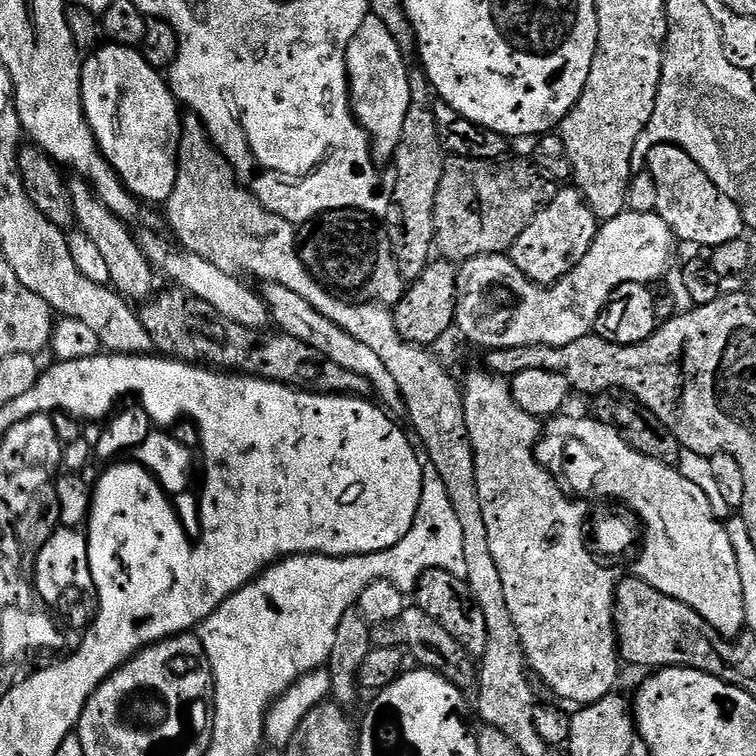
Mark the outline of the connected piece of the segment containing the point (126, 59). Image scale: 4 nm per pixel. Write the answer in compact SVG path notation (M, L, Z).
M105 43L80 65L84 117L109 166L141 202L163 205L174 194L182 108L161 69L150 66L136 48Z

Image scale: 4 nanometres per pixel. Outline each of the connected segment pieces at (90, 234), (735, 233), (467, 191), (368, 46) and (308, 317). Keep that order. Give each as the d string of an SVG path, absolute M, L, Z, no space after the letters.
M69 179L67 186L72 199L72 214L75 223L78 225L79 231L86 234L86 238L91 238L98 245L98 250L102 253L110 273L108 284L129 302L147 301L157 291L156 276L158 277L158 272L148 261L138 240L136 244L135 238L128 233L129 225L115 216L100 201L96 191L85 180Z
M659 144L650 150L646 161L646 170L654 178L658 190L657 216L666 222L677 241L685 240L688 244L701 244L705 250L722 246L722 242L734 242L744 233L745 213L724 192L710 182L706 170L673 144Z
M474 158L445 159L442 180L434 200L433 224L435 251L449 262L473 260L475 256L499 256L514 246L518 234L534 222L540 209L556 197L555 183L545 180L540 171L523 159L513 159L513 164L503 160L475 160Z
M368 15L347 47L348 95L352 97L352 112L372 143L372 159L391 161L398 150L406 112L410 107L409 65L398 50L394 38L378 17Z
M265 283L263 288L262 299L268 306L271 323L277 324L280 327L277 329L283 335L298 338L302 342L306 342L306 346L310 346L321 352L326 358L330 358L330 362L338 362L338 366L342 366L346 370L354 370L354 374L362 374L362 378L366 378L372 384L377 399L393 417L407 417L408 407L398 382L391 377L390 370L382 363L382 358L378 357L370 346L366 346L366 342L358 342L358 338L346 334L346 330L342 330L337 324L330 322L330 318L318 314L318 310L314 310L314 306L310 306L310 302L306 302L304 298L298 298L298 294L294 294L292 290L286 290L286 286Z

